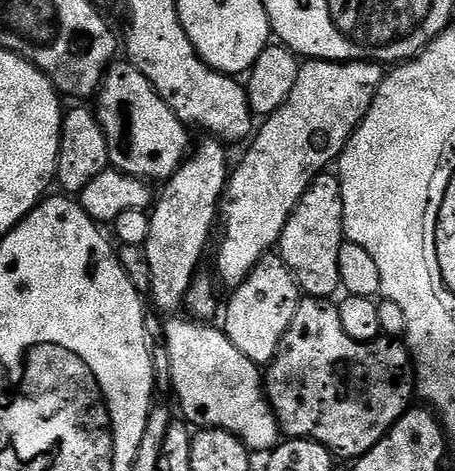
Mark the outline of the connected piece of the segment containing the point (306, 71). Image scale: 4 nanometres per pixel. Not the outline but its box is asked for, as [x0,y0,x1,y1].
[214,58,384,288]

